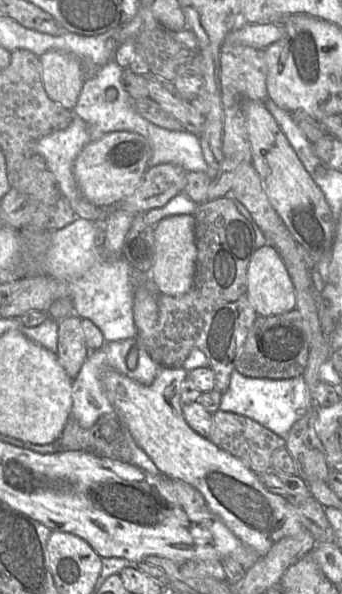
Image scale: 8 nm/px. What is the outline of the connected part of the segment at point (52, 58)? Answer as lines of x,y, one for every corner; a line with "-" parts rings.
54,50
45,52
39,59
47,94
71,110
77,103
84,82
81,60
72,54

